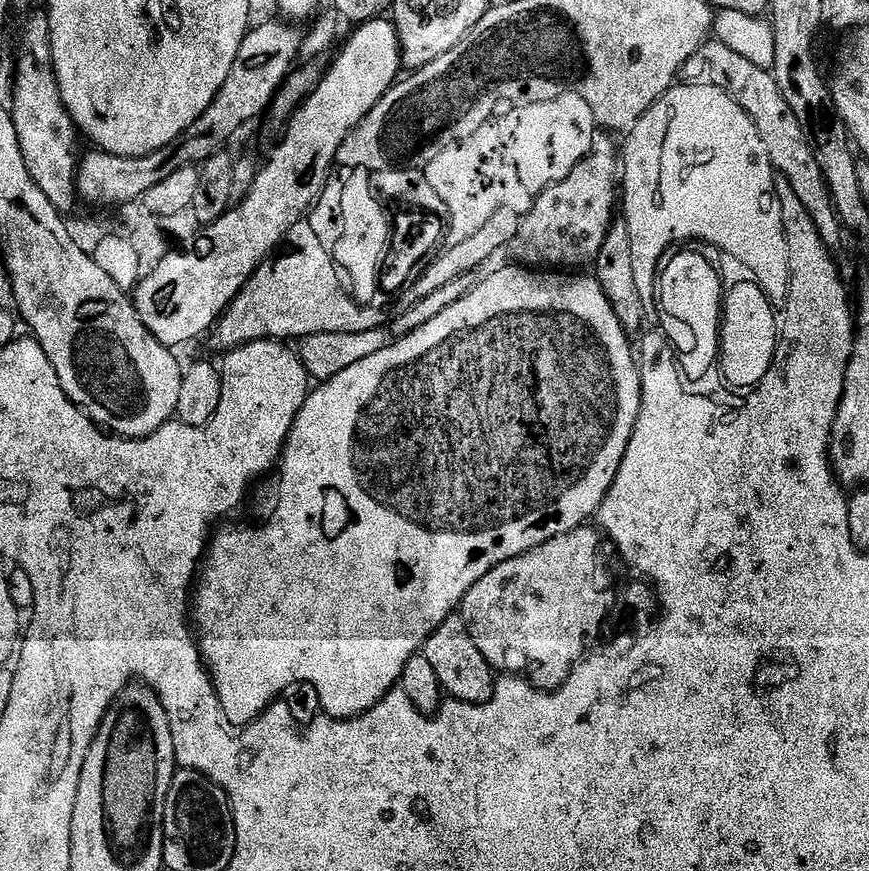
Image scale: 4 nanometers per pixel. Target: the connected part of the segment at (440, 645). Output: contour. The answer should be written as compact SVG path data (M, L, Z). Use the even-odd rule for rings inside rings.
M453 614L432 631L422 649L422 655L428 659L438 673L440 685L453 700L485 704L496 692L497 673L491 668L478 648L463 615Z

